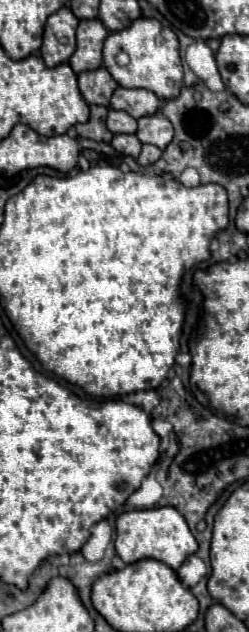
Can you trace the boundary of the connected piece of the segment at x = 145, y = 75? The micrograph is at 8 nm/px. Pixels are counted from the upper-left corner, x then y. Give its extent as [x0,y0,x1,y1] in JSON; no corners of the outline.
[103,17,183,101]

